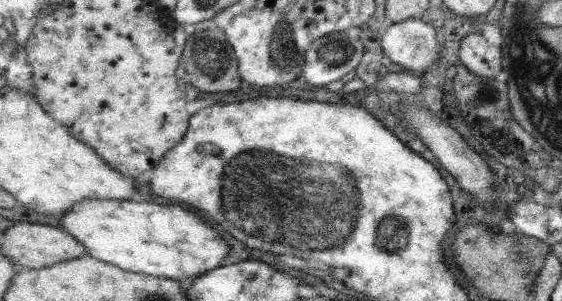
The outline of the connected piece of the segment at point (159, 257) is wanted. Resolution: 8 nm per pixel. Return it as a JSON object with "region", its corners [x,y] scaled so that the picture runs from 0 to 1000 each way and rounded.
{"region":[[[153,661],[146,674],[135,674],[107,721],[107,754],[135,784],[153,814],[158,847],[174,864],[254,914],[327,934],[349,927],[351,917],[393,887],[395,864],[409,844],[409,811],[395,784],[388,784],[388,771],[377,764],[363,731],[345,718],[345,704],[349,701],[319,674],[295,684],[279,664],[240,671],[230,661]]]}

